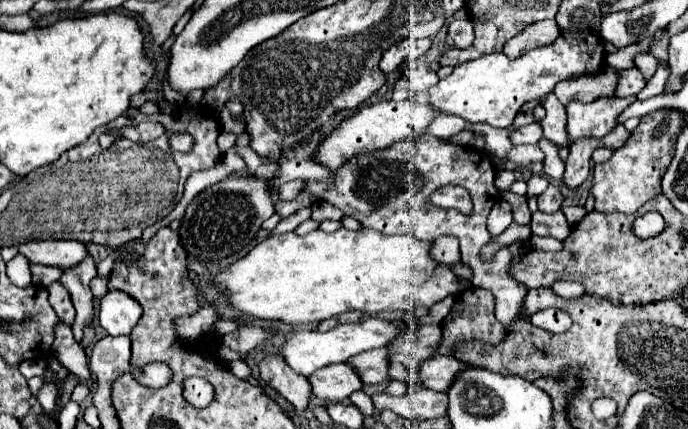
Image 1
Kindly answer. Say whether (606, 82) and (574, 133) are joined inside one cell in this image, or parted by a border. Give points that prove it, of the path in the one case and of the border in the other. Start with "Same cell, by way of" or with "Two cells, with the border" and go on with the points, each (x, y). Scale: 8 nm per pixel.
Two cells, with the border (566, 106), (568, 103), (570, 103), (570, 101), (579, 101), (580, 103), (586, 104), (592, 103), (592, 101), (596, 101), (596, 99), (615, 96)

